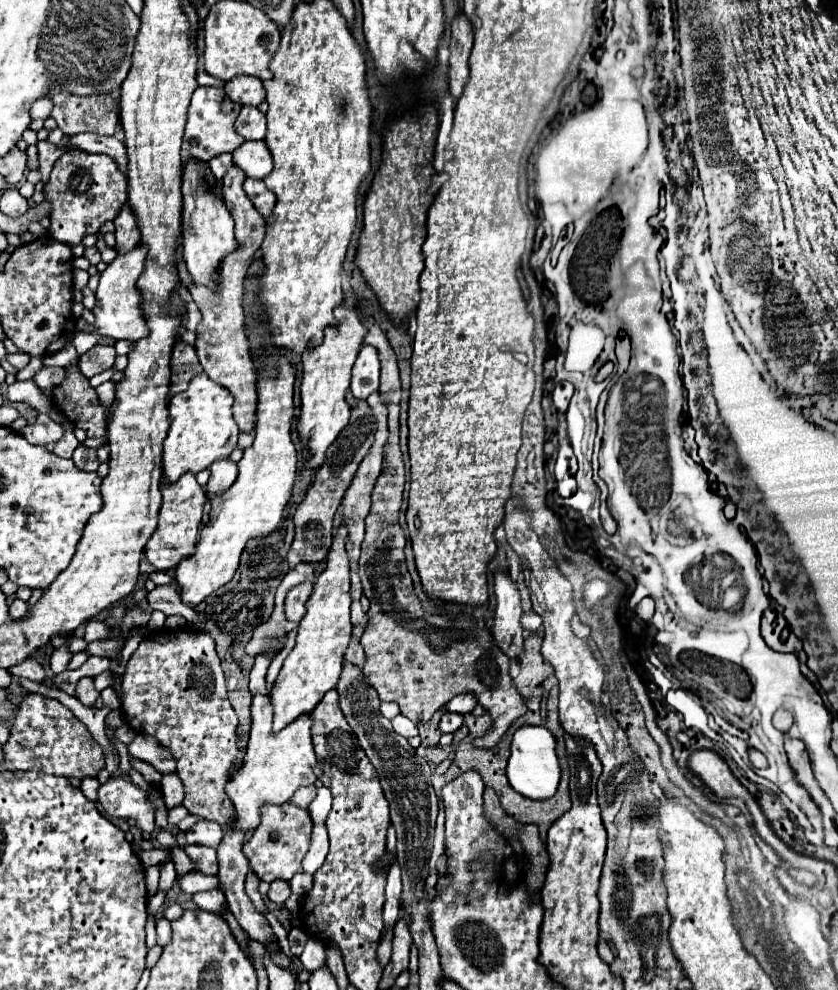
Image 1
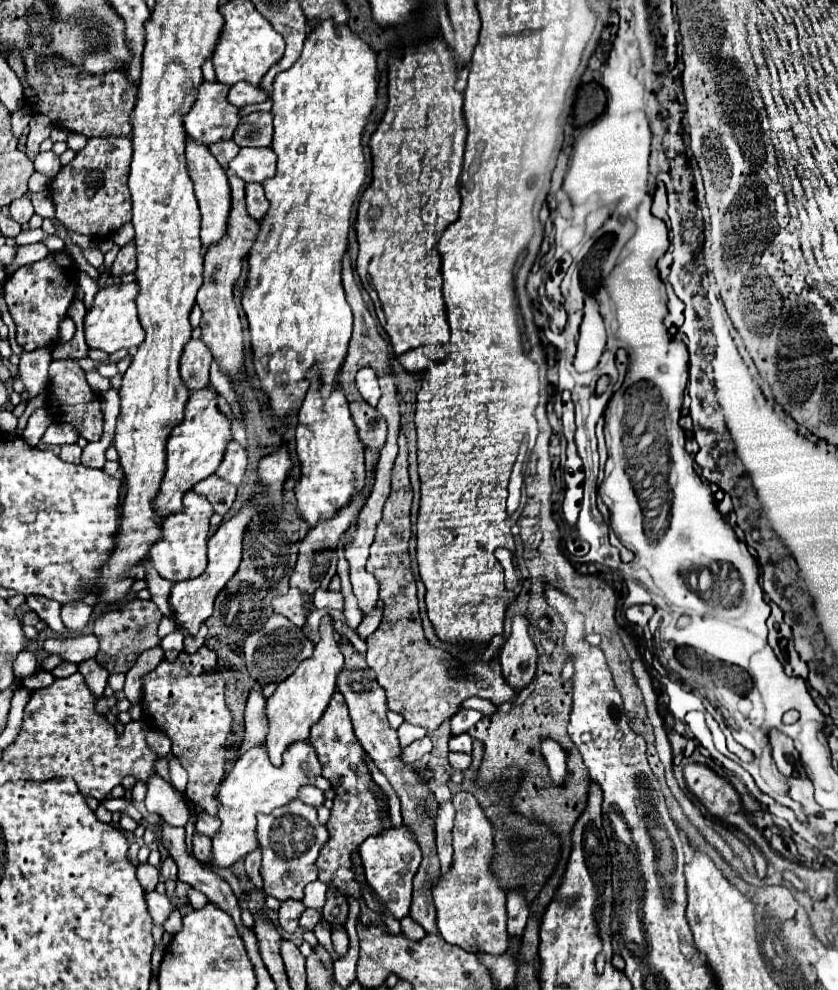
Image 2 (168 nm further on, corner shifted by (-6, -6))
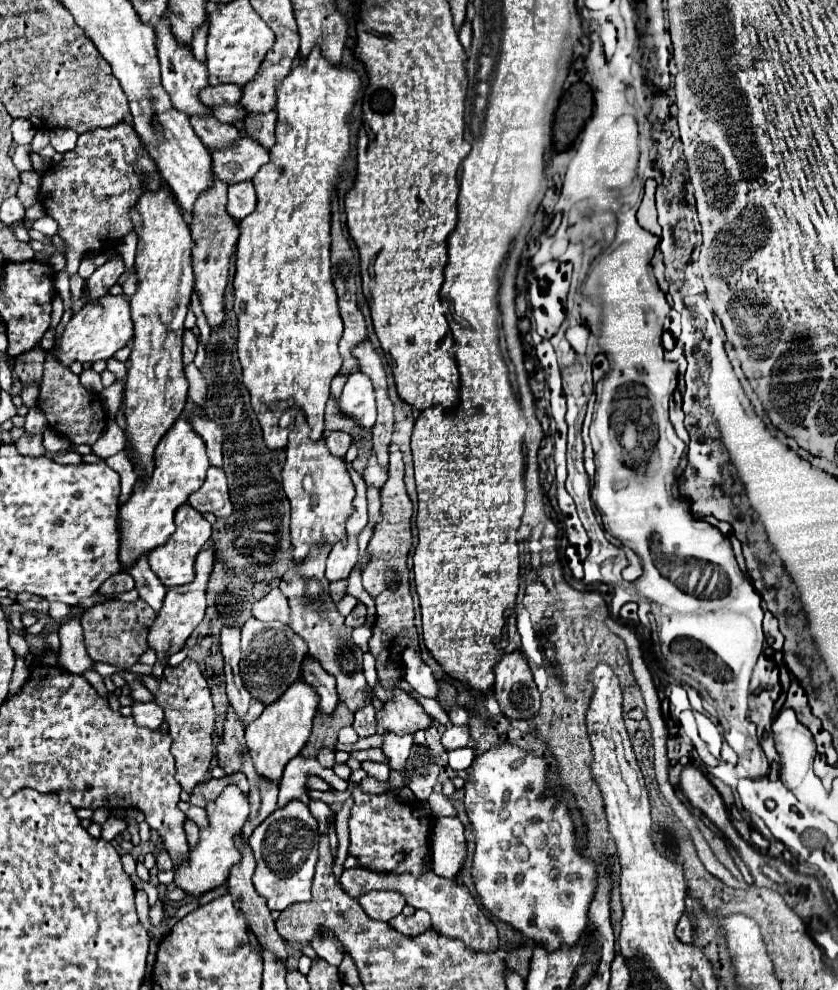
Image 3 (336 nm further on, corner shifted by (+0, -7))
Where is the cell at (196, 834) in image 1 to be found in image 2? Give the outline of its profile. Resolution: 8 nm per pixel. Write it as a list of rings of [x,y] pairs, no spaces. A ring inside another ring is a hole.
[[[201,815],[197,817],[197,823],[195,823],[195,829],[207,837],[213,837],[217,831],[219,831],[219,819],[217,817],[207,817],[207,815]]]

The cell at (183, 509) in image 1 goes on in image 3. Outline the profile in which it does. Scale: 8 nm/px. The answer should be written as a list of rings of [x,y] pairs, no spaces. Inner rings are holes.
[[[183,504],[179,506],[177,514],[175,514],[175,534],[171,534],[167,538],[167,542],[163,546],[157,546],[155,550],[149,552],[149,564],[151,564],[151,570],[159,576],[159,580],[167,586],[167,588],[173,588],[173,586],[181,586],[181,584],[189,584],[195,576],[195,558],[199,554],[199,550],[203,548],[203,544],[209,540],[211,536],[211,524],[203,518],[201,512],[197,512],[195,508],[191,508],[189,504]]]

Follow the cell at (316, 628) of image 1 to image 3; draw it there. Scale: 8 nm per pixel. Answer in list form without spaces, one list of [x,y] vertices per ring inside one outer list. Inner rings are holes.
[[[297,678],[295,684],[291,684],[279,700],[265,706],[263,714],[247,726],[245,740],[247,746],[251,748],[251,758],[255,760],[255,768],[261,776],[269,780],[281,778],[285,764],[299,754],[299,750],[305,746],[309,738],[317,706],[319,706],[319,694],[315,692],[315,688],[307,684],[303,678]]]

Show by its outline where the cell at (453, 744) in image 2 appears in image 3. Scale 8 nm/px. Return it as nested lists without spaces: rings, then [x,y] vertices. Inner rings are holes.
[[[455,748],[449,752],[449,766],[453,770],[465,770],[473,764],[475,752],[471,748]]]

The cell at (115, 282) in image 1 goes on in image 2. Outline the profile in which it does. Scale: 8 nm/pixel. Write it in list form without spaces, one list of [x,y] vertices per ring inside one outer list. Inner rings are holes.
[[[119,283],[113,287],[103,287],[95,299],[93,305],[87,309],[85,315],[85,341],[89,349],[101,349],[105,353],[115,353],[119,349],[135,349],[143,341],[143,327],[137,319],[135,309],[135,295],[137,295],[137,283]]]

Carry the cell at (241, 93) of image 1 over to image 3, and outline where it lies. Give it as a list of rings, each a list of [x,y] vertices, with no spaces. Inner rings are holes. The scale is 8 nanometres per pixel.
[[[219,84],[219,86],[207,86],[203,90],[203,104],[209,104],[211,108],[217,108],[217,106],[225,106],[225,104],[239,104],[243,96],[243,90],[241,86],[237,84]]]

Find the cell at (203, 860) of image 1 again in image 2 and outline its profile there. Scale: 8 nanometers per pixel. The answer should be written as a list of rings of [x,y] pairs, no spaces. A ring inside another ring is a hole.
[[[197,831],[193,833],[193,855],[203,863],[209,861],[209,857],[211,857],[211,839]]]

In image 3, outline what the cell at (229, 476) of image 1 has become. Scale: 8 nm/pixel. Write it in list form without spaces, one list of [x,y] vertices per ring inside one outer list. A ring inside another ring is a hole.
[[[193,416],[193,430],[205,440],[209,462],[217,468],[223,468],[223,432],[221,432],[221,428],[205,416]]]

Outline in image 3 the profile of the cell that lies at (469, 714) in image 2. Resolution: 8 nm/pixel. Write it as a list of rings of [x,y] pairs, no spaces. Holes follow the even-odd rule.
[[[463,724],[463,726],[449,726],[441,738],[445,750],[455,750],[459,746],[467,746],[469,742],[469,726]]]

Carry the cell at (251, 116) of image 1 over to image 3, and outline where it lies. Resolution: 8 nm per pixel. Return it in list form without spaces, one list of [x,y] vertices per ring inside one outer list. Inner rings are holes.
[[[275,110],[265,112],[265,114],[259,114],[259,112],[251,114],[245,118],[241,132],[253,138],[255,142],[259,142],[261,146],[271,148],[275,144],[275,120],[277,120]]]

